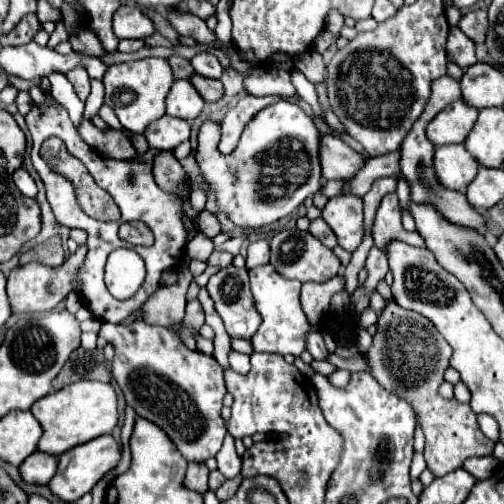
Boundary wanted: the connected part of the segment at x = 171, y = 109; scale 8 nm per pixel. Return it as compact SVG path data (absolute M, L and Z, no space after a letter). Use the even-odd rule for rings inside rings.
M175 81L167 99L165 99L165 107L167 107L167 115L171 117L179 117L185 121L193 121L201 109L203 109L203 99L201 95L195 91L195 87L189 81Z

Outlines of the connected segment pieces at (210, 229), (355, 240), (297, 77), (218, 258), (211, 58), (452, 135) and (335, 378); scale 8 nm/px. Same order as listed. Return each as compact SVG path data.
M201 211L199 215L197 215L197 227L199 227L199 231L205 235L205 237L215 237L215 235L219 235L219 221L217 221L217 217L213 215L213 213L209 213L209 211Z
M355 195L331 197L323 207L323 219L335 231L343 249L355 251L363 237L363 201Z
M300 71L291 72L290 78L300 97L312 107L314 114L318 118L325 121L324 116L321 115L314 84L309 82Z
M213 251L207 265L219 265L219 267L227 267L231 265L233 261L233 255L231 253L225 253L225 251Z
M207 51L197 53L191 59L191 65L193 65L195 73L199 73L203 77L209 77L209 79L219 79L221 77L221 71L223 71L219 59L213 53L207 53Z
M451 103L445 107L429 125L427 125L427 139L435 147L463 143L469 135L479 111L471 111L471 107L463 107L463 103Z
M337 369L333 375L329 375L329 381L331 381L335 387L347 387L347 383L351 381L351 371L347 371L347 369Z

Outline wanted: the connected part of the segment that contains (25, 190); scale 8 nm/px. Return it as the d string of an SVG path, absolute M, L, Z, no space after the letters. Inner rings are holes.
M25 169L15 171L13 181L15 181L17 189L19 189L23 195L27 195L27 197L31 197L31 199L37 197L37 185L35 185L35 181L31 179L31 175L29 175Z

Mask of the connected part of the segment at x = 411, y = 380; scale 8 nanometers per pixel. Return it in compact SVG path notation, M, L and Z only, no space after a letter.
M393 299L387 301L377 319L377 333L373 345L363 359L367 363L367 373L371 373L377 383L381 383L389 393L405 399L425 433L425 461L433 477L443 477L463 465L469 457L491 455L493 441L483 435L477 423L477 415L469 405L461 405L457 399L445 401L437 391L443 383L443 373L449 367L451 347L439 335L435 325L415 311L399 307Z

